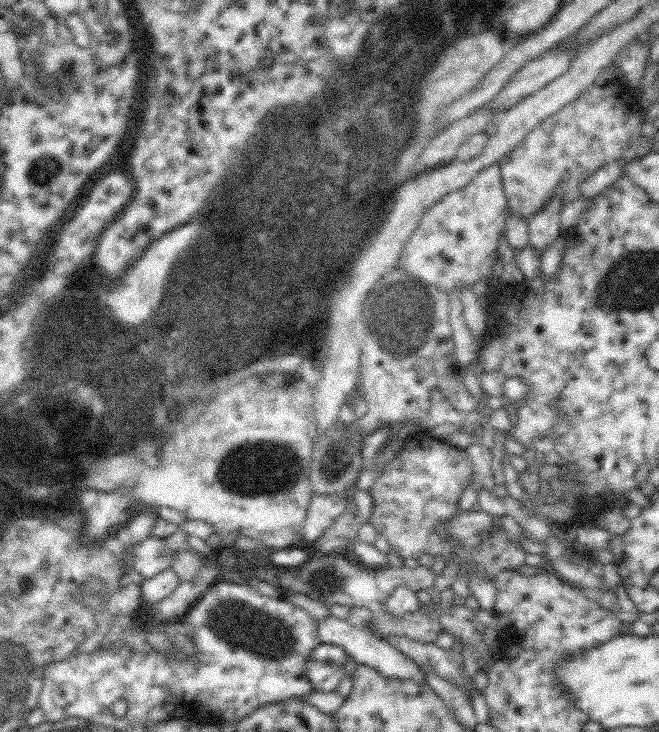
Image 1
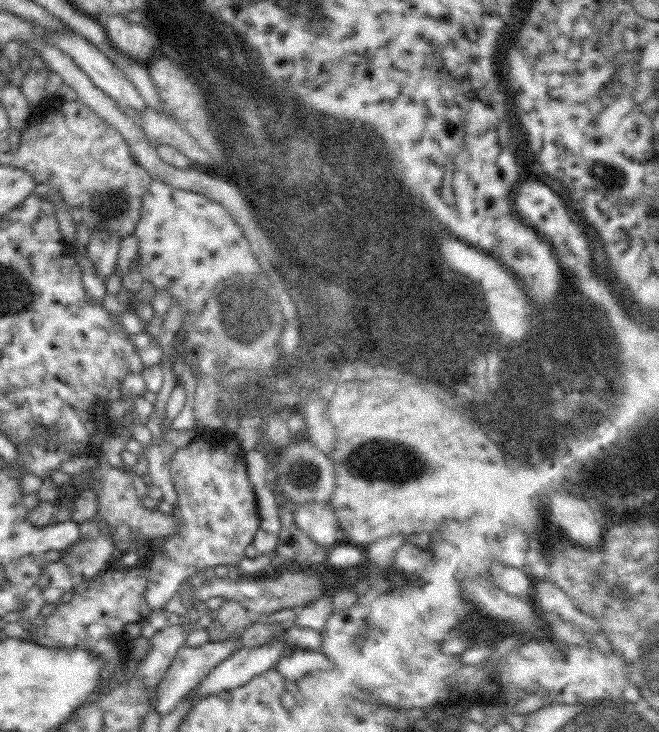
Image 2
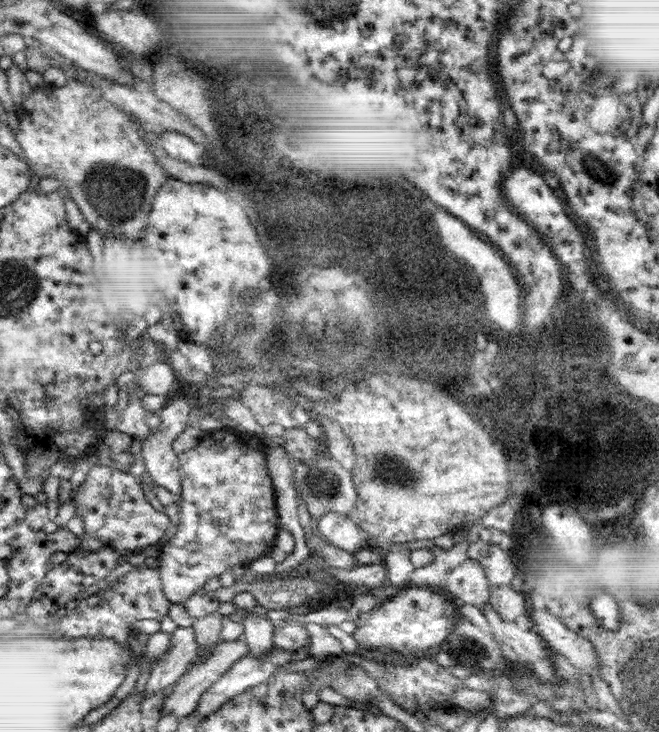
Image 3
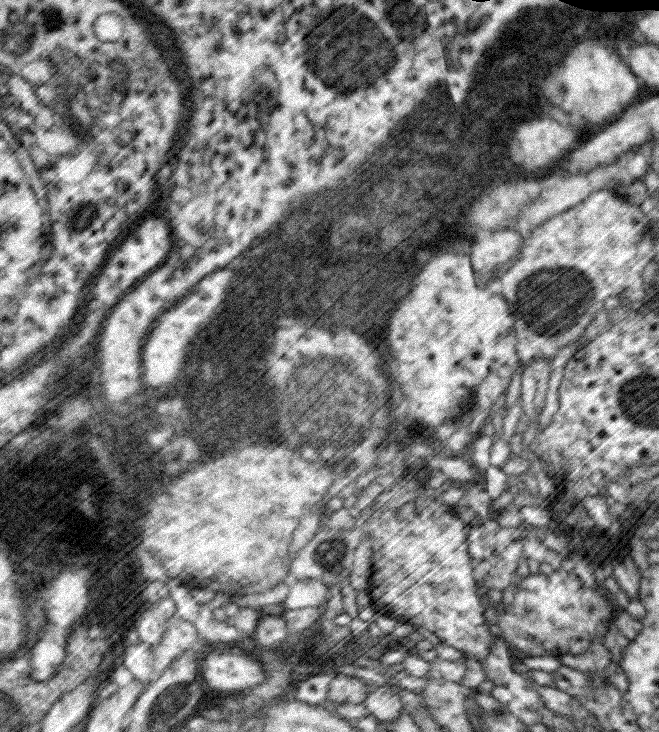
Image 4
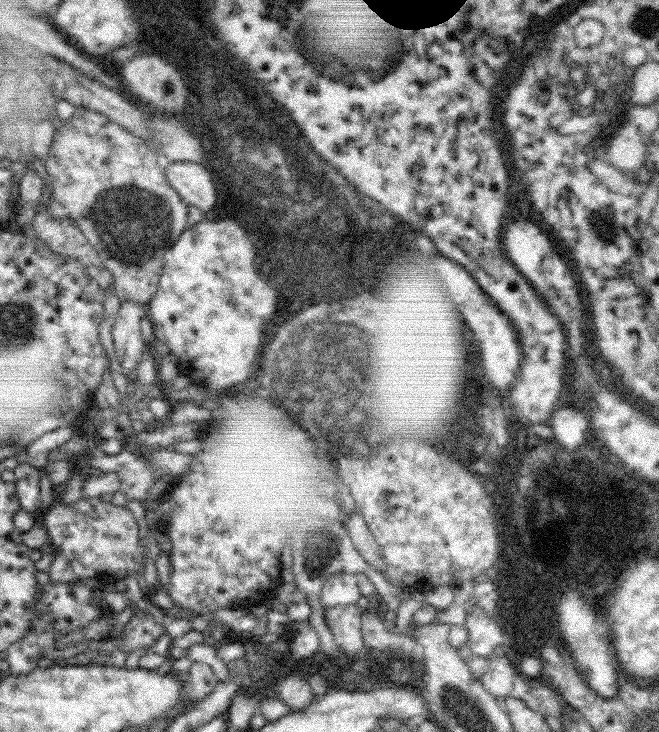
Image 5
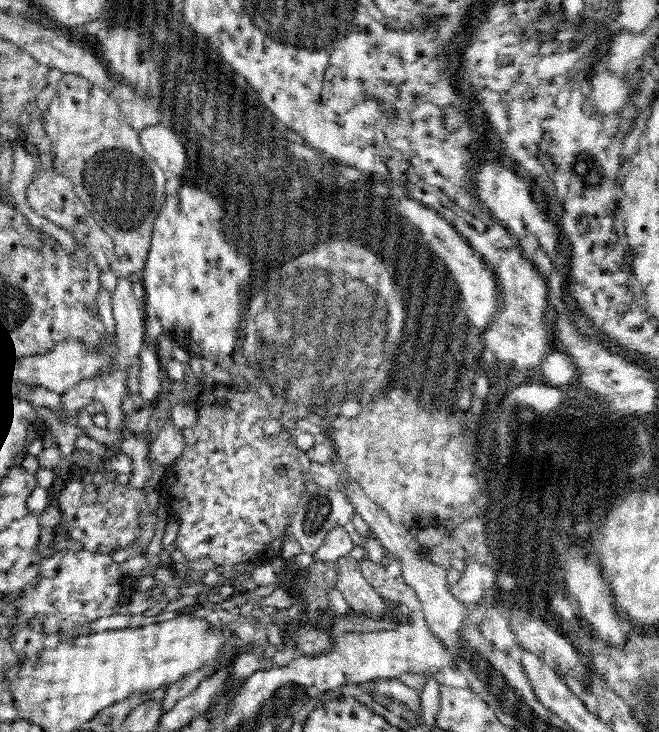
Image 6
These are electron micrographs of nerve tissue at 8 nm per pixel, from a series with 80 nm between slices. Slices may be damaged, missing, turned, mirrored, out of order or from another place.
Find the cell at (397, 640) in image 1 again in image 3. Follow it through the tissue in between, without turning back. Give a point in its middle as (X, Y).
(184, 701)

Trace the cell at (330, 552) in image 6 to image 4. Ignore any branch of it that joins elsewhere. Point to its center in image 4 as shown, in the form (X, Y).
(303, 593)

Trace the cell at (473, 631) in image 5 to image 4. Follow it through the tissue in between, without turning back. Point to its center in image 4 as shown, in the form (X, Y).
(150, 625)

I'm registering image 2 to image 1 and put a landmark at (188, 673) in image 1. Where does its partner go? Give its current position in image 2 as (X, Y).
(469, 662)

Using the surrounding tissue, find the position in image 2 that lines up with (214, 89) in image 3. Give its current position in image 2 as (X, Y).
(197, 103)

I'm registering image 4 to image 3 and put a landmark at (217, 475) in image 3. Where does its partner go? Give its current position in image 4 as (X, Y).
(427, 543)

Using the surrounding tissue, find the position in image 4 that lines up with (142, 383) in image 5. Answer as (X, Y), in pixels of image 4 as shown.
(511, 452)

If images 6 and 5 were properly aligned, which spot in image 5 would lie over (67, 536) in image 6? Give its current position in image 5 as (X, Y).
(50, 557)

